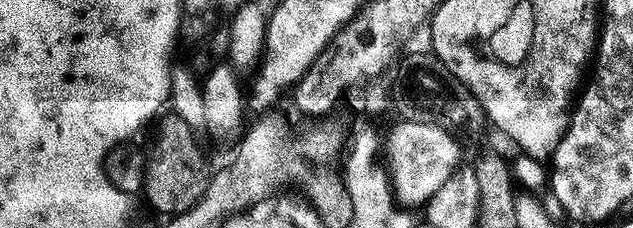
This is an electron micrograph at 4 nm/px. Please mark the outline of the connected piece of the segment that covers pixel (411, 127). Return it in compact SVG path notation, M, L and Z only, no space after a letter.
M397 120L395 124L382 143L382 157L386 162L395 200L404 207L423 206L434 191L438 191L438 187L450 179L452 172L460 168L461 142L442 131L442 127L433 127L430 123Z

